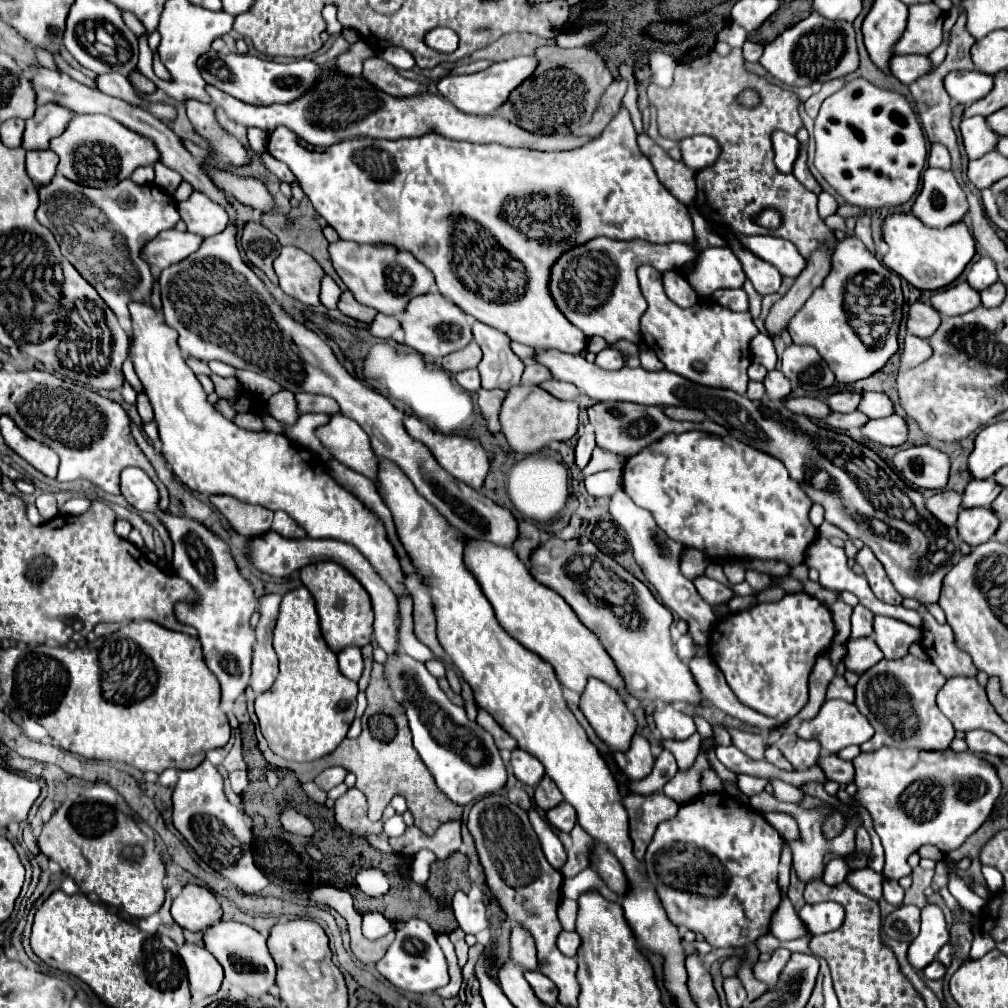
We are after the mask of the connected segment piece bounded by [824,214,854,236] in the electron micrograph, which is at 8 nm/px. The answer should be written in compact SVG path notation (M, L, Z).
M832 214L832 216L824 218L824 222L826 222L826 226L830 226L832 230L841 230L845 232L847 236L854 236L854 231L846 228L844 218L838 216L838 214Z

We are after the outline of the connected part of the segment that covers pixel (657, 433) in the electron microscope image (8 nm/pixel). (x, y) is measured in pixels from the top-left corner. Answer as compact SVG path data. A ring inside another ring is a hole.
M598 402L588 408L588 416L590 416L590 424L594 426L596 446L612 454L624 456L624 458L638 454L642 448L658 442L666 434L680 434L688 430L704 430L704 432L722 434L722 436L728 434L722 426L714 424L712 420L704 420L698 424L696 422L676 422L664 416L660 406L642 406L642 404L630 404L630 402Z

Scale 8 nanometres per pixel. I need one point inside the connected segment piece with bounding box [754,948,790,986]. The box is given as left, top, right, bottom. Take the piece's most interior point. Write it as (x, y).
(768, 972)

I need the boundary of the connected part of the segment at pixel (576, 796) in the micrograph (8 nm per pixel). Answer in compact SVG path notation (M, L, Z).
M380 460L378 482L380 496L394 516L398 536L430 586L436 606L438 642L448 658L460 668L464 680L472 686L474 700L480 708L486 708L486 712L490 712L512 738L516 738L518 748L542 762L546 776L556 782L564 800L574 806L578 824L622 862L626 872L630 872L630 880L646 880L638 868L640 862L632 852L628 814L620 802L612 770L568 708L552 666L504 632L478 582L464 566L464 536L452 530L446 518L414 490L412 482L396 468L396 464Z

